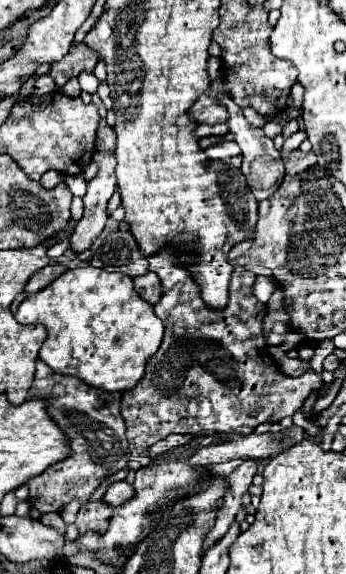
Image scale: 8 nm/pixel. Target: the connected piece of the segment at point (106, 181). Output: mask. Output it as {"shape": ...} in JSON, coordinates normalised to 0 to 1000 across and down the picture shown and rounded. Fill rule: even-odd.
{"shape":[[[272,268],[266,275],[289,296],[272,314],[254,317],[254,334],[243,348],[243,376],[225,387],[208,415],[202,432],[220,443],[249,439],[266,422],[295,408],[306,383],[312,383],[312,348],[335,334],[335,275],[329,268]]]}

